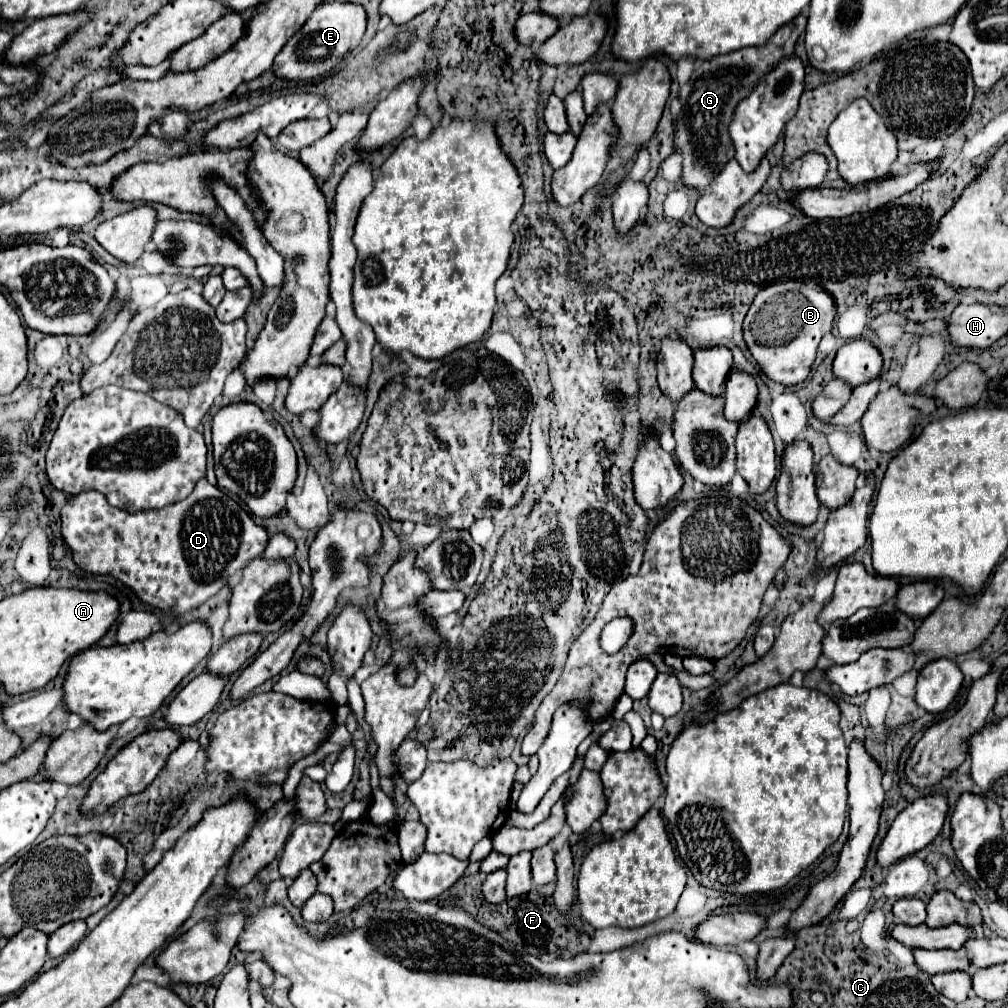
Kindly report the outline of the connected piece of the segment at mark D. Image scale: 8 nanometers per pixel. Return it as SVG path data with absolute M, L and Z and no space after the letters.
M200 479L194 491L168 507L148 509L140 513L128 513L124 509L116 509L104 501L98 491L84 491L74 495L62 509L62 537L72 551L72 557L80 569L86 573L110 573L120 579L124 585L136 591L136 595L164 613L182 615L206 599L210 599L218 591L218 581L226 583L228 575L242 571L254 557L262 555L270 533L264 525L254 523L254 519L244 511L240 503L228 499L224 491L216 485L208 483L208 479Z

